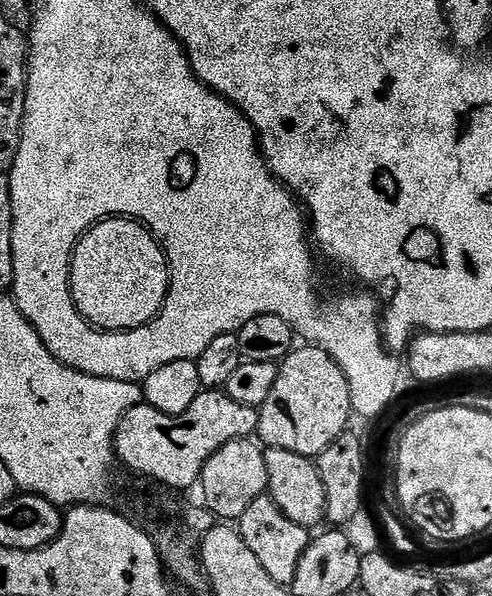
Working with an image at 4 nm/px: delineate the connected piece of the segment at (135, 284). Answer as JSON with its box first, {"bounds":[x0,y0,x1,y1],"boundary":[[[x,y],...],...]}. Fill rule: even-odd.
{"bounds":[69,218,171,333],"boundary":[[[106,218],[86,231],[75,246],[69,282],[80,315],[96,329],[119,333],[142,327],[160,314],[171,270],[163,246],[144,223],[131,218]]]}

